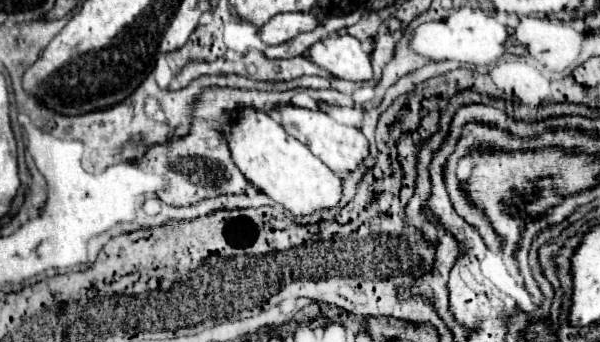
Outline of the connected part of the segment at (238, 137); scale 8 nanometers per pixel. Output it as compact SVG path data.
M243 108L237 122L229 124L227 140L233 162L243 176L291 214L309 216L317 210L331 210L339 204L343 192L341 178L313 156L305 144L297 142L291 134L285 134L278 112Z

